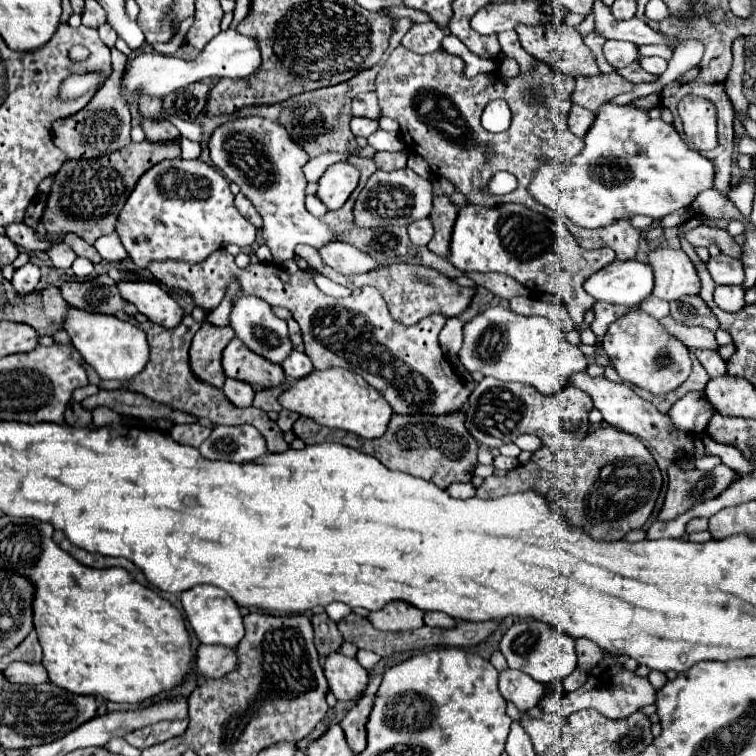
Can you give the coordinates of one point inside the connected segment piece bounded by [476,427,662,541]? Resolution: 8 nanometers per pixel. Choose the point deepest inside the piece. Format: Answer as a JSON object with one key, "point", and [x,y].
{"point":[607,483]}

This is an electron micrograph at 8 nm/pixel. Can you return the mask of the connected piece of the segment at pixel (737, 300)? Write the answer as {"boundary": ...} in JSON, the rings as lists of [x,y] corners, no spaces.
{"boundary":[[[716,287],[714,291],[714,301],[722,311],[740,311],[746,303],[744,303],[744,287]]]}

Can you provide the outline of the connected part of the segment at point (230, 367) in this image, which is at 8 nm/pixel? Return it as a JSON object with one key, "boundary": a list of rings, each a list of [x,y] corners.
{"boundary":[[[236,337],[222,351],[222,369],[226,377],[246,381],[256,389],[276,387],[286,379],[280,365],[264,361],[264,357],[258,357],[256,353],[246,349],[246,345]]]}

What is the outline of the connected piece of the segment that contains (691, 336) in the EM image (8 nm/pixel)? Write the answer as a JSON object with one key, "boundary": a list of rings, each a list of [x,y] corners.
{"boundary":[[[670,315],[662,317],[660,325],[666,325],[666,329],[672,333],[672,337],[682,341],[690,351],[694,351],[694,349],[718,351],[718,343],[714,339],[714,333],[704,327],[686,327],[682,323],[676,323]]]}

